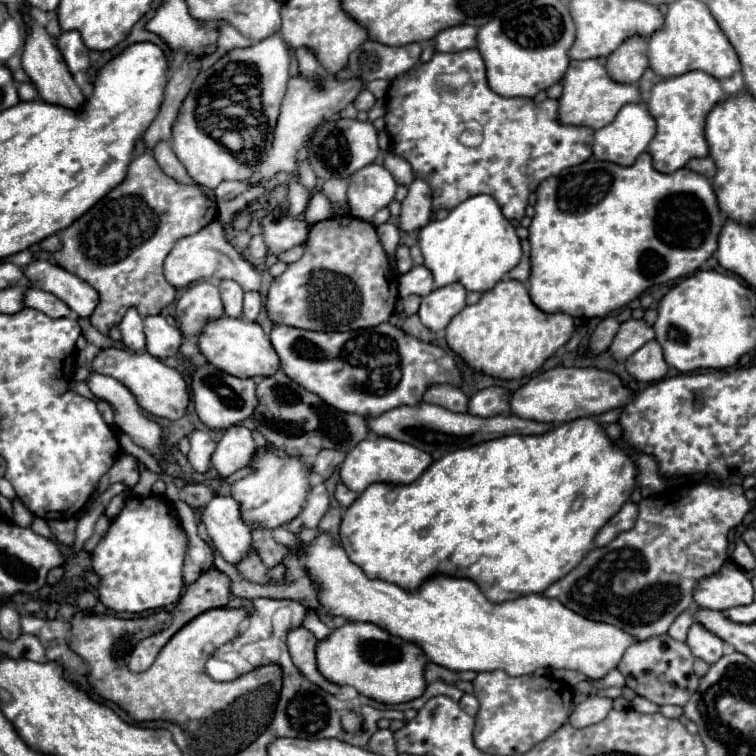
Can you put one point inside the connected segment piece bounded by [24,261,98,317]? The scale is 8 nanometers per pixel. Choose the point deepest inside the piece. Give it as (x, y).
(79, 296)

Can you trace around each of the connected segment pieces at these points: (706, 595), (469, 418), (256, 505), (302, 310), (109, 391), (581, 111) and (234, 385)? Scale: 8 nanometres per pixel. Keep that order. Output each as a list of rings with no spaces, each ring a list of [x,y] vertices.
[[[728,565],[698,583],[694,601],[704,609],[726,611],[730,607],[750,605],[754,601],[754,587],[740,567]]]
[[[420,403],[420,407],[396,407],[386,411],[376,419],[368,419],[370,431],[382,437],[390,437],[396,441],[410,443],[428,453],[448,453],[458,451],[464,447],[474,447],[492,439],[500,439],[506,435],[544,435],[552,431],[556,425],[552,423],[538,423],[530,419],[522,419],[516,415],[496,415],[496,417],[476,417],[470,413],[452,413],[444,407],[436,407],[430,403]]]
[[[264,451],[264,455],[254,457],[252,463],[256,473],[232,485],[232,499],[240,503],[242,521],[252,529],[276,529],[290,523],[302,511],[302,503],[310,489],[308,463],[302,459],[288,459],[286,455],[272,451]]]
[[[332,217],[312,225],[308,243],[304,243],[304,257],[278,275],[268,291],[266,309],[268,317],[278,325],[290,325],[308,331],[352,331],[364,327],[376,327],[390,319],[398,301],[398,277],[388,267],[388,255],[384,253],[376,227],[356,217]]]
[[[90,371],[88,379],[86,379],[90,391],[112,405],[114,409],[114,425],[132,437],[132,441],[136,445],[140,445],[142,449],[150,451],[152,455],[156,455],[160,451],[160,443],[162,443],[162,429],[146,419],[140,413],[140,407],[136,407],[136,399],[134,395],[116,379]]]
[[[596,59],[586,61],[570,61],[570,67],[564,77],[564,89],[558,99],[558,121],[562,125],[574,125],[574,127],[590,127],[600,129],[612,123],[612,119],[618,115],[620,107],[624,103],[640,101],[640,87],[636,83],[632,85],[620,85],[612,79],[608,79],[606,67],[600,65]]]
[[[204,365],[192,373],[192,401],[200,421],[208,429],[228,429],[252,417],[260,403],[256,387],[254,379],[236,379],[224,371],[218,371],[214,365]]]

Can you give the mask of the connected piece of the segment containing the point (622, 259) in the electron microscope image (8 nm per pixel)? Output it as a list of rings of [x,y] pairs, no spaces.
[[[642,153],[640,159],[636,159],[634,165],[630,167],[620,167],[616,163],[604,163],[604,161],[596,161],[596,159],[588,159],[582,165],[570,167],[566,171],[562,171],[558,177],[546,179],[544,183],[540,183],[540,187],[536,189],[536,215],[532,219],[532,225],[528,227],[530,231],[530,261],[532,261],[532,275],[530,275],[530,297],[536,303],[538,309],[542,309],[544,313],[568,313],[574,319],[594,319],[594,317],[606,317],[610,311],[620,309],[624,305],[628,305],[630,301],[634,301],[642,291],[646,291],[652,285],[660,285],[666,281],[674,281],[678,277],[686,277],[692,275],[694,271],[700,269],[700,265],[712,257],[712,253],[718,247],[718,237],[720,237],[720,209],[716,203],[716,195],[712,191],[710,181],[704,175],[698,175],[690,169],[680,169],[676,173],[664,175],[660,171],[656,171],[652,167],[652,157],[648,153]]]

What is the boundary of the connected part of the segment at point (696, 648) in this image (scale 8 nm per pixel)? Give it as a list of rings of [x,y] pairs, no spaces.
[[[698,623],[692,625],[692,631],[688,633],[686,645],[694,653],[694,657],[704,659],[710,665],[714,665],[722,657],[722,651],[724,651],[722,639],[716,637],[716,635],[712,635],[708,629],[700,627]]]

